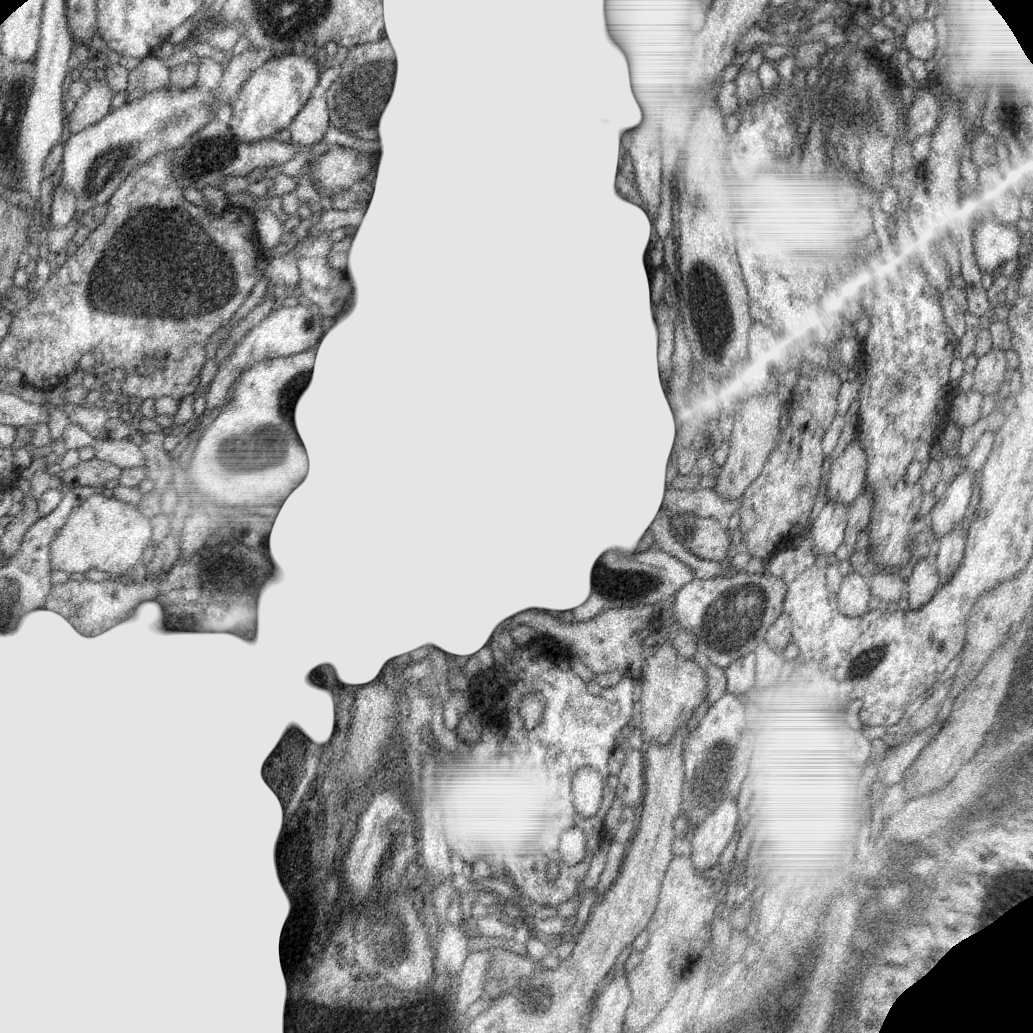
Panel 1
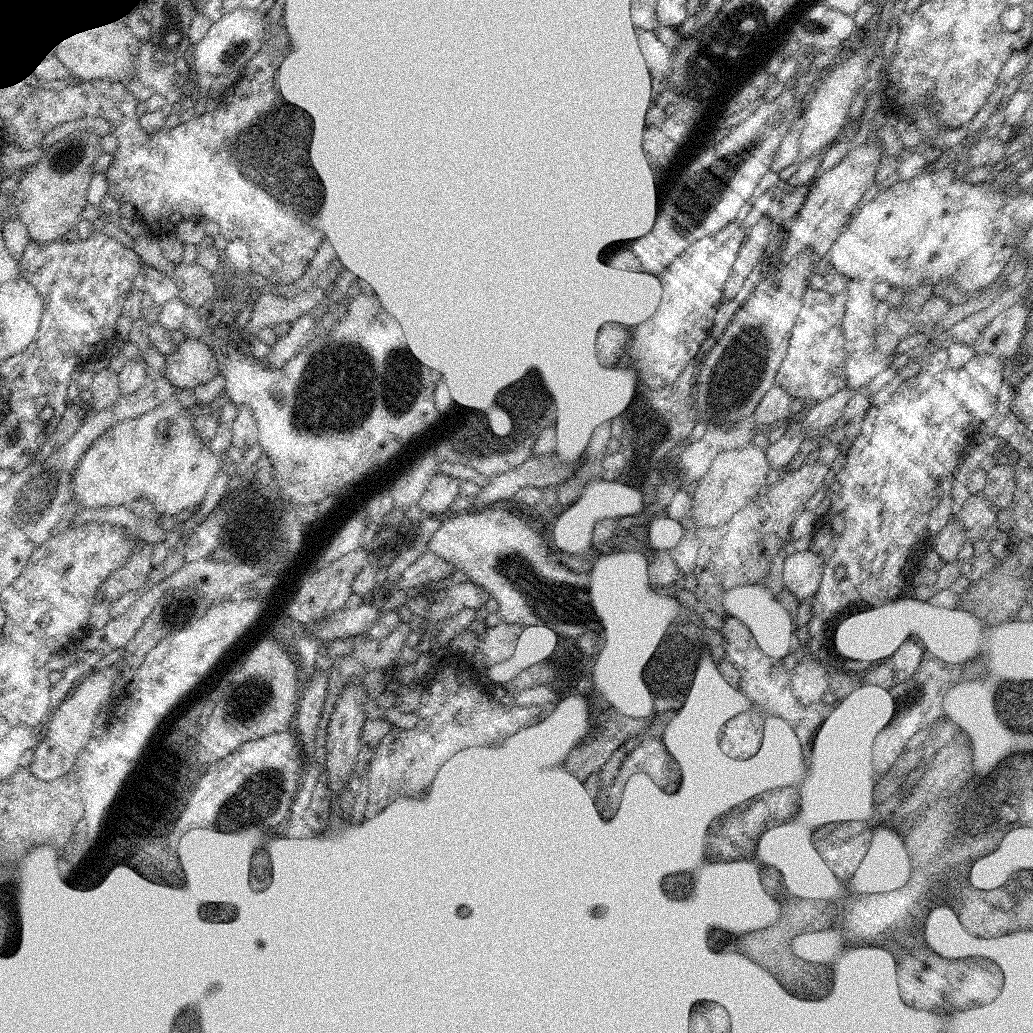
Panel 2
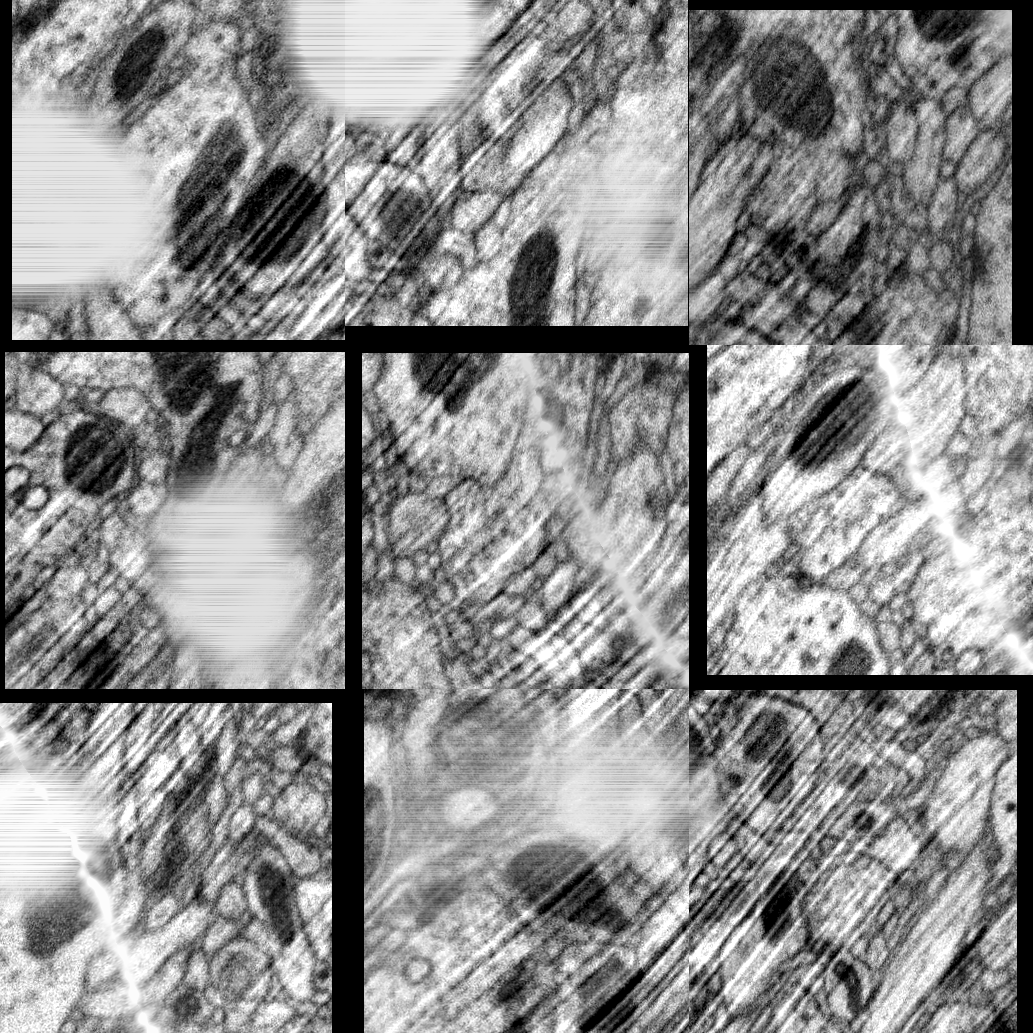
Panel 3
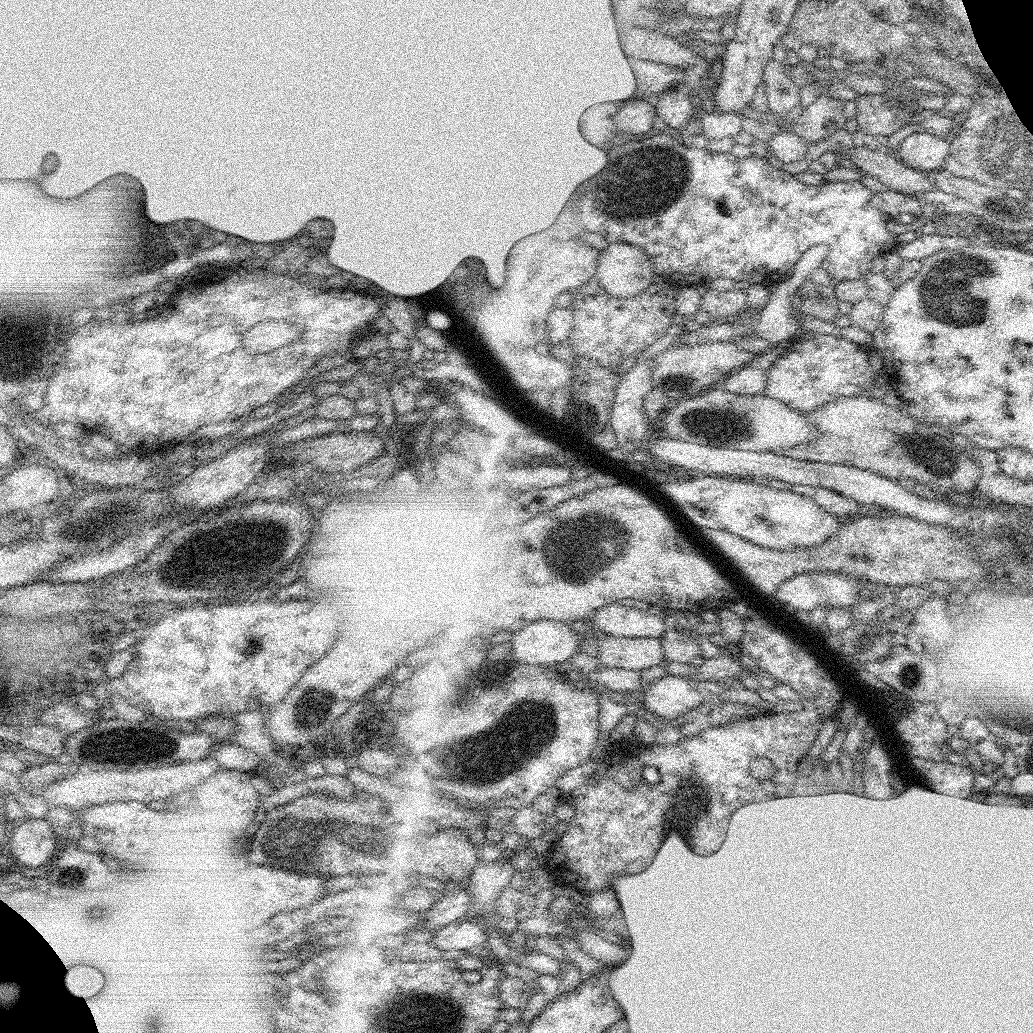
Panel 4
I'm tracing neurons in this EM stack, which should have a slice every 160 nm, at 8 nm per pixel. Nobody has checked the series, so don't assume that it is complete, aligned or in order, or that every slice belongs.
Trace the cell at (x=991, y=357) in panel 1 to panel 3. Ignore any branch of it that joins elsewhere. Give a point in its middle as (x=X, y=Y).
(x=64, y=617)

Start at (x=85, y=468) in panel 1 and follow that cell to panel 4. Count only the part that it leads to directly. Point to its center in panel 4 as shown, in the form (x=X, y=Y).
(x=449, y=856)

